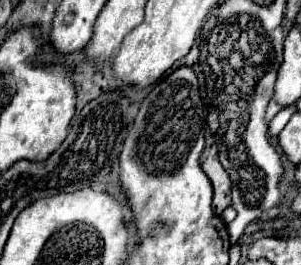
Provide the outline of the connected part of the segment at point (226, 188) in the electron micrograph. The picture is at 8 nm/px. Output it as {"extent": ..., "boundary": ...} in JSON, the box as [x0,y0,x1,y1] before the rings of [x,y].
{"extent":[202,147,230,215],"boundary":[[[210,147],[210,153],[204,159],[202,169],[204,169],[204,173],[208,175],[208,179],[210,179],[212,187],[214,187],[214,203],[212,203],[212,207],[220,215],[230,205],[230,177],[224,171],[222,163],[218,161],[216,147]]]}

